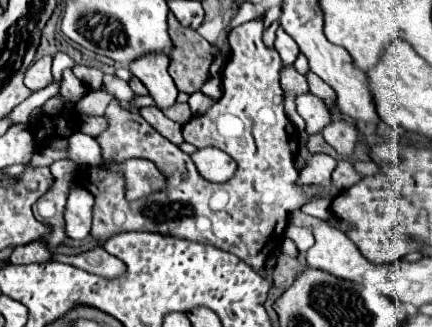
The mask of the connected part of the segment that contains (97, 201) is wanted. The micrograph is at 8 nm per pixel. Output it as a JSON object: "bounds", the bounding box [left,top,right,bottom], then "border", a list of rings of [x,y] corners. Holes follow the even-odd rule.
{"bounds":[76,20,304,270],"border":[[[262,20],[246,22],[230,32],[232,52],[222,76],[224,96],[208,112],[190,118],[184,126],[186,142],[196,148],[216,146],[236,160],[238,168],[228,182],[212,184],[202,180],[190,156],[164,136],[158,136],[138,112],[122,108],[118,100],[108,104],[104,112],[108,128],[96,136],[102,148],[102,162],[86,166],[76,176],[94,196],[92,236],[96,240],[108,240],[126,230],[158,232],[212,244],[236,254],[254,270],[264,268],[264,260],[282,240],[290,214],[304,204],[304,192],[296,186],[298,172],[294,168],[294,156],[300,146],[296,130],[284,114],[284,96],[280,88],[282,60],[276,50],[264,46],[262,34]],[[128,158],[146,158],[154,162],[166,178],[166,188],[142,200],[128,202],[124,176],[112,170],[112,164]]]}

